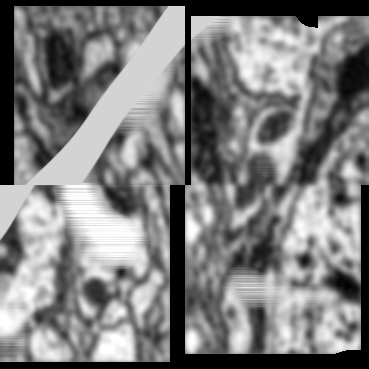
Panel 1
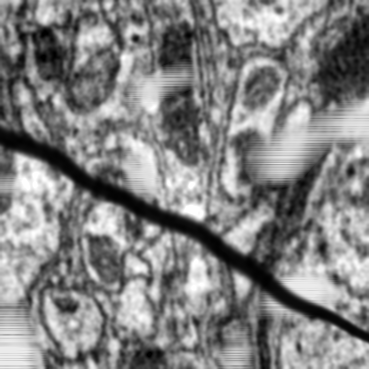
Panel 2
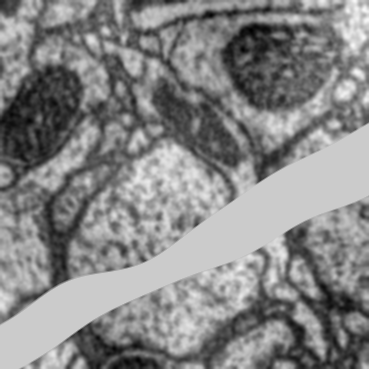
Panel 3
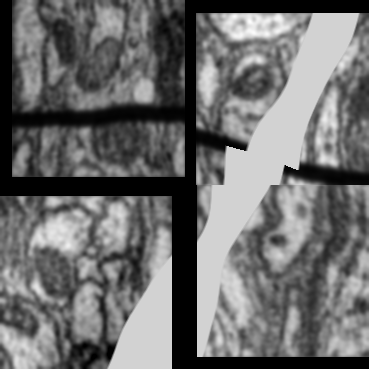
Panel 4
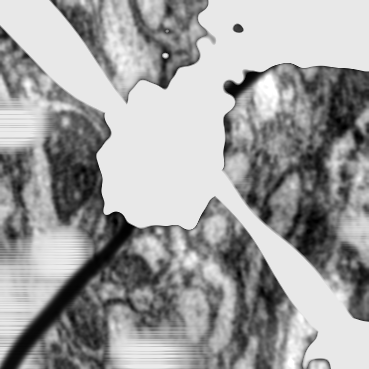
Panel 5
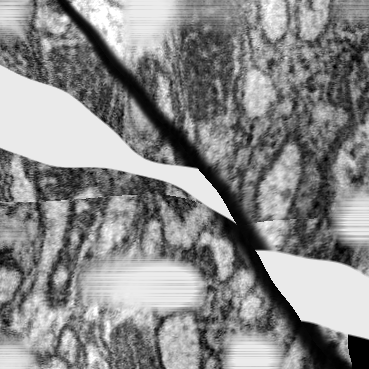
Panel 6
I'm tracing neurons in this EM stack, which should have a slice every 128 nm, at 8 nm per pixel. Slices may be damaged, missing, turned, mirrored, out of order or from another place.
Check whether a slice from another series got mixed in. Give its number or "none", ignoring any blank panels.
3

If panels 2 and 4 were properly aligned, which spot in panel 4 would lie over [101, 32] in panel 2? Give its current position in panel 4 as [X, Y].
[104, 27]

